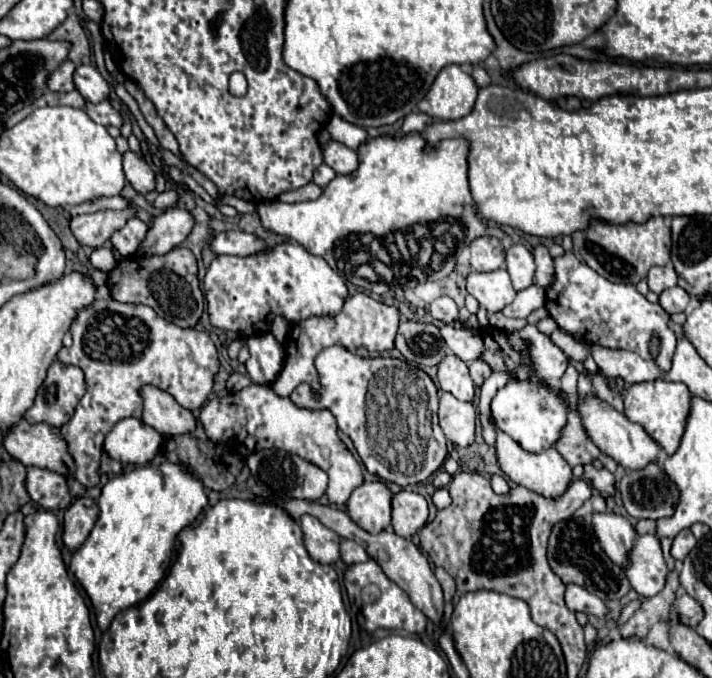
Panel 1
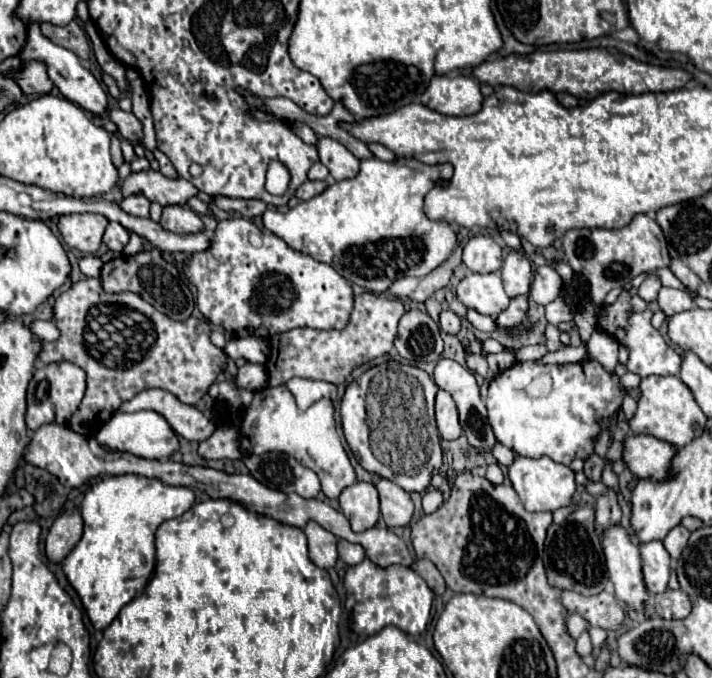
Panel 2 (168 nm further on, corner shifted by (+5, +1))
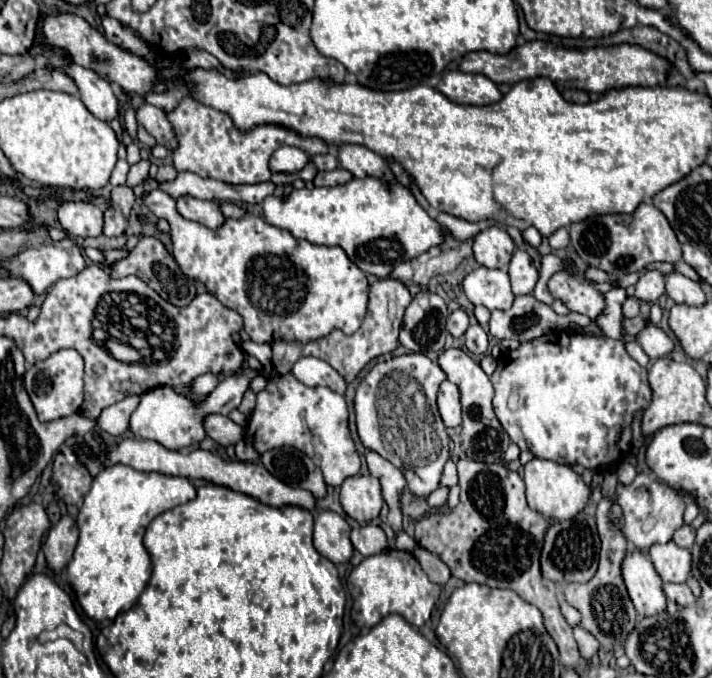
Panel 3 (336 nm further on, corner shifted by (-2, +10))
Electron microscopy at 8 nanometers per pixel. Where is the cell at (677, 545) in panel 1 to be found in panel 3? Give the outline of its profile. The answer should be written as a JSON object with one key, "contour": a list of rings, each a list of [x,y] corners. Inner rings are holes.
{"contour":[[[683,524],[675,536],[673,536],[673,542],[679,546],[679,548],[691,548],[693,546],[693,540],[695,540],[695,528],[691,528],[689,524]]]}

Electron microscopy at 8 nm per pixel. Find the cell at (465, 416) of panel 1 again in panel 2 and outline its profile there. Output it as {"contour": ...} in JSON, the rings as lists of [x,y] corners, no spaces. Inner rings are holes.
{"contour":[[[442,389],[436,395],[436,423],[442,439],[458,439],[462,435],[456,403],[450,397],[450,393]]]}

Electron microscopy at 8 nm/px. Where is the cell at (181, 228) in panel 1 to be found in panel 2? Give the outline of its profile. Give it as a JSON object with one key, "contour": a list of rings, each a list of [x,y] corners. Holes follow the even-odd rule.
{"contour":[[[182,205],[164,207],[160,225],[170,233],[198,233],[204,229],[200,217],[190,207]]]}

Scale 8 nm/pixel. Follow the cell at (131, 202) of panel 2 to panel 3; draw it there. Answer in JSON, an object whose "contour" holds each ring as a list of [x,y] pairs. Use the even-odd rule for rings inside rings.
{"contour":[[[151,190],[145,194],[145,204],[157,218],[165,218],[171,226],[173,258],[177,260],[181,272],[201,282],[221,304],[239,312],[245,322],[245,332],[253,342],[273,344],[277,340],[285,342],[313,342],[327,336],[333,330],[341,330],[347,336],[353,334],[367,312],[369,284],[367,276],[347,258],[339,246],[315,246],[307,240],[295,240],[289,232],[267,224],[261,216],[245,214],[241,220],[225,220],[219,230],[209,230],[203,224],[185,220],[177,208],[175,200],[163,190]]]}

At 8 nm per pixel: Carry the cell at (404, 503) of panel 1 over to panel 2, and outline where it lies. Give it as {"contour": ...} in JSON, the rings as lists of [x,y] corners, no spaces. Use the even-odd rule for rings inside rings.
{"contour":[[[380,479],[376,485],[380,493],[380,509],[388,527],[406,527],[414,513],[414,503],[408,491],[388,479]]]}

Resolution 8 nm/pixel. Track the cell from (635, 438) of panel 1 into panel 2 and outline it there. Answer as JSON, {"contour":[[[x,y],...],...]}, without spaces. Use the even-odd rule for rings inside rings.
{"contour":[[[632,435],[624,439],[622,459],[636,477],[662,481],[668,477],[674,453],[676,449],[670,443],[652,435]]]}

